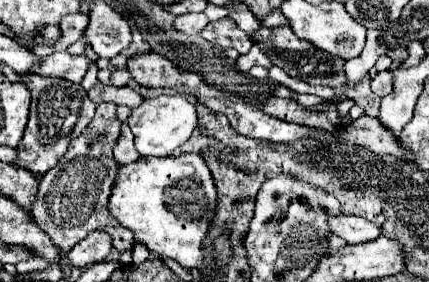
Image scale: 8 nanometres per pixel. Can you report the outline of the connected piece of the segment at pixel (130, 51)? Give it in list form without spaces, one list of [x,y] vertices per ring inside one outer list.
[[[133,30],[132,42],[121,54],[127,56],[127,58],[131,58],[131,56],[135,56],[135,54],[147,54],[147,52],[151,52],[151,46],[145,42],[139,30]]]

